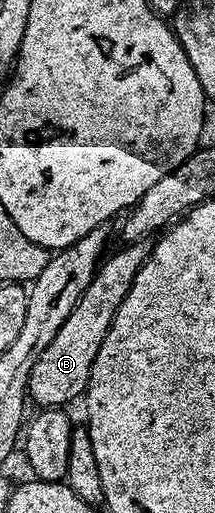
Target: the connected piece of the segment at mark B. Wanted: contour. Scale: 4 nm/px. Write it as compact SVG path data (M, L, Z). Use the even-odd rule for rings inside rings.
M146 239L124 243L120 252L112 251L100 263L95 277L89 282L89 286L85 286L85 294L81 294L73 314L69 314L69 318L65 318L61 325L61 330L57 330L57 338L53 338L53 342L49 342L45 350L41 350L41 358L33 362L27 394L32 401L39 403L40 409L63 408L70 400L75 400L78 396L80 399L86 393L91 384L91 371L97 350L101 350L101 342L105 342L113 318L121 302L125 302L125 294L129 294L141 266L152 250L152 245L147 243Z

